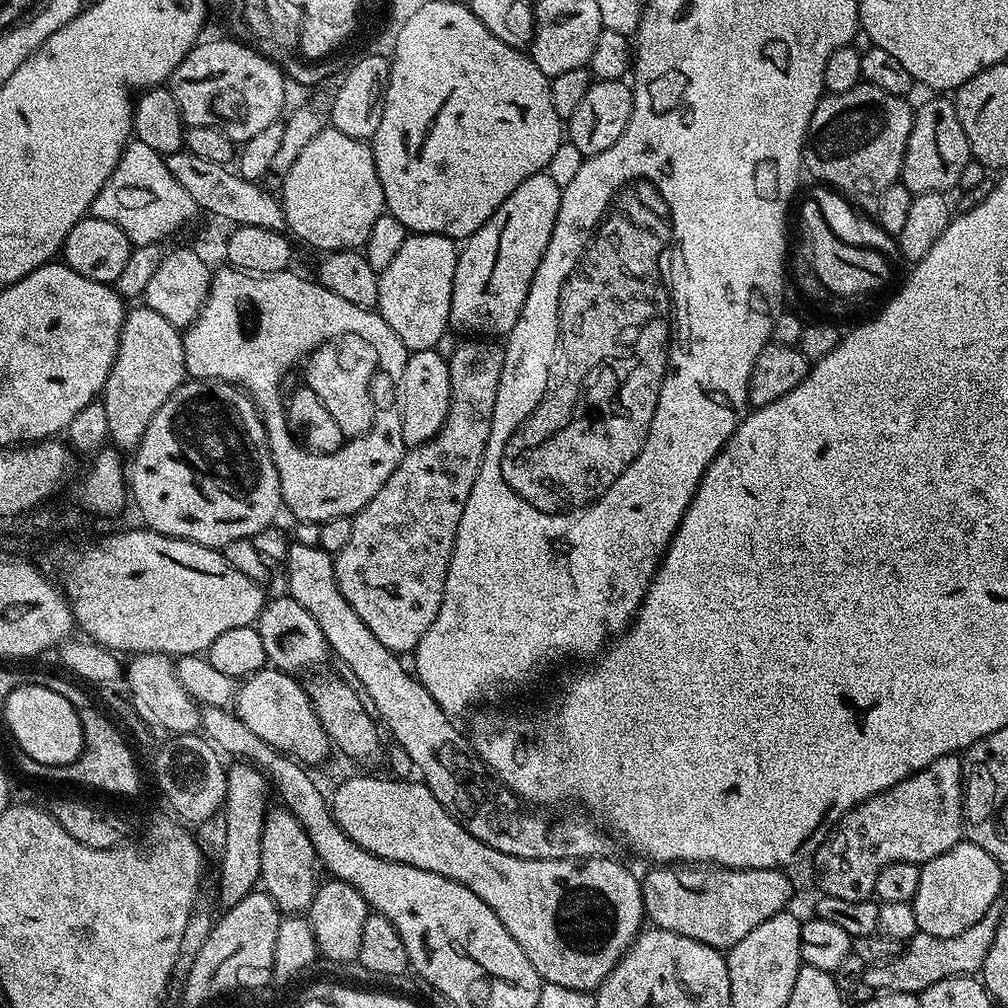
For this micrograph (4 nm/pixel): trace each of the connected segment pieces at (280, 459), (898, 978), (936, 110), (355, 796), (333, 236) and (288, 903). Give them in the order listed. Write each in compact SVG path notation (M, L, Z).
M231 266L223 267L217 267L213 271L206 302L196 321L188 325L183 333L187 375L197 380L224 380L248 393L260 413L265 431L268 432L268 449L274 462L274 470L278 472L283 507L287 511L289 508L296 515L297 521L319 522L338 518L342 515L341 510L364 508L366 502L370 502L370 498L374 498L374 494L382 490L386 478L394 474L398 462L402 462L406 451L403 443L396 438L384 440L382 433L371 430L364 436L351 437L334 453L313 454L302 446L301 441L289 429L286 396L285 393L280 393L280 383L300 359L301 363L326 341L344 334L358 334L358 330L352 330L352 326L358 326L366 309L362 306L342 306L346 298L330 298L330 290L323 288L315 279L307 280L292 272L293 270L253 274L241 272L239 268Z
M1000 902L992 904L990 910L986 910L986 914L982 914L982 918L978 922L974 922L974 926L970 926L970 930L962 930L962 934L958 934L954 938L938 938L934 934L917 931L916 935L903 945L901 954L893 956L884 963L865 967L863 987L865 989L876 988L872 990L880 994L886 992L919 994L925 992L930 986L934 986L934 982L942 982L942 978L979 973L986 962L986 954L990 954L990 946L994 946L994 934L998 930L1000 920L1006 914L1006 908L1003 908L1002 905L1003 903Z
M936 98L928 100L921 108L915 109L912 118L910 138L906 142L906 154L902 162L899 183L906 185L913 192L942 192L947 193L948 188L956 188L962 178L962 170L966 170L972 151L966 142L966 130L962 130L962 122L958 122L956 105L951 99Z
M352 776L337 786L336 793L330 796L330 807L336 825L354 843L362 846L362 850L378 858L442 874L478 894L478 898L494 910L498 922L506 926L510 938L522 946L522 954L530 958L530 966L538 970L544 984L595 993L645 927L641 877L635 876L626 865L612 860L611 855L588 856L585 860L535 860L502 854L502 850L494 850L494 846L478 842L478 838L466 831L445 810L442 802L430 794L423 782L416 781L415 784L412 780Z
M331 126L322 129L317 136L310 138L310 142L306 142L306 146L302 146L302 152L294 158L294 164L284 175L282 187L284 189L278 192L278 199L284 208L287 231L293 237L296 235L302 243L317 248L320 254L341 252L347 248L363 249L374 222L378 222L378 218L386 212L382 182L378 178L371 147L365 141L350 138Z
M271 809L263 824L260 884L283 915L299 915L308 910L318 887L316 868L316 851L308 832L288 809Z

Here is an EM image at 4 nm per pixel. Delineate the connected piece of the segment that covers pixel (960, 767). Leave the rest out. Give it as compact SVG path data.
M953 754L930 762L930 766L926 766L922 770L918 770L914 775L907 776L902 782L890 786L890 790L874 794L869 800L863 800L863 802L856 805L855 808L850 809L850 811L836 823L836 827L832 829L831 836L821 844L819 850L814 854L814 861L816 860L816 880L820 883L821 888L819 891L825 896L846 898L846 902L867 900L875 893L878 874L882 874L882 868L884 866L890 866L890 862L914 862L915 864L923 866L926 861L938 858L938 854L946 854L946 850L950 850L955 844L961 843L964 835L964 765L959 755Z

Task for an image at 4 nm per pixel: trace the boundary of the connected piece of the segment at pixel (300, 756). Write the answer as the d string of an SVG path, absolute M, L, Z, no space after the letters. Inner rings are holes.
M265 666L241 679L234 693L234 711L262 742L274 746L285 756L299 760L305 766L320 764L328 756L330 741L322 722L310 702L307 689L296 681L291 672L273 666ZM236 704L236 705L235 705Z

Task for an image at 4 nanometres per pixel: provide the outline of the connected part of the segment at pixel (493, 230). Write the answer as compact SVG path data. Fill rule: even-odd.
M547 171L534 174L530 179L524 180L520 188L514 190L514 194L506 198L502 206L498 206L498 210L494 210L492 217L476 233L463 241L462 251L456 257L449 325L476 338L507 337L514 322L518 322L518 314L522 314L522 306L526 302L530 282L534 282L538 262L542 262L542 254L546 254L546 246L550 246L550 234L554 234L561 191L562 188L548 176Z

